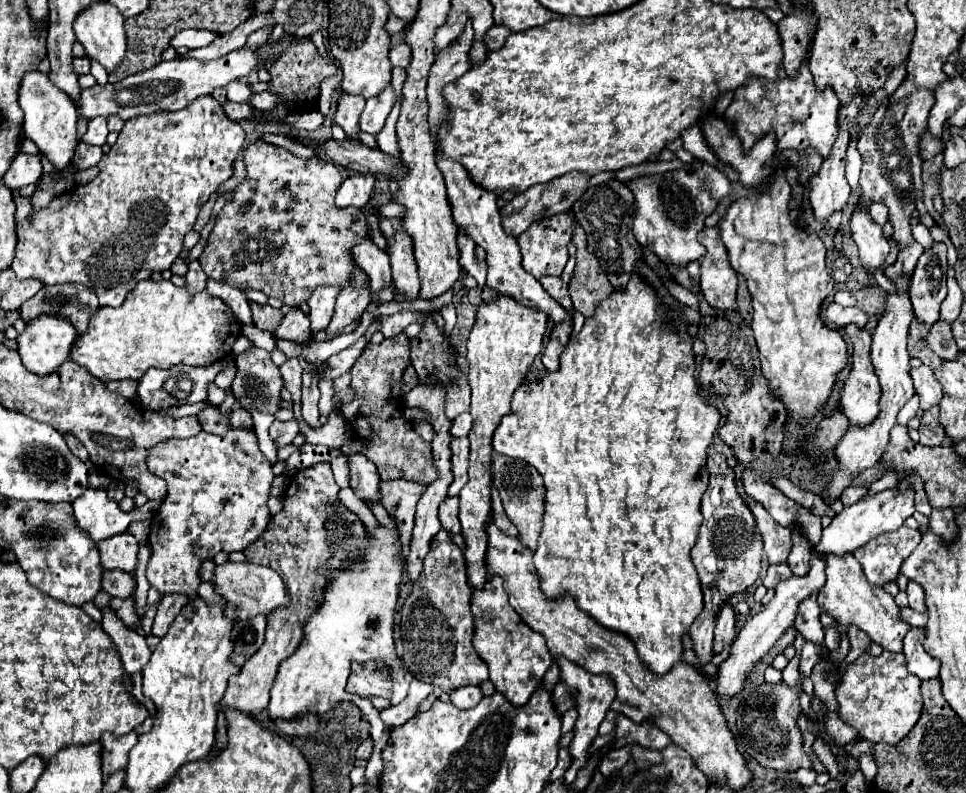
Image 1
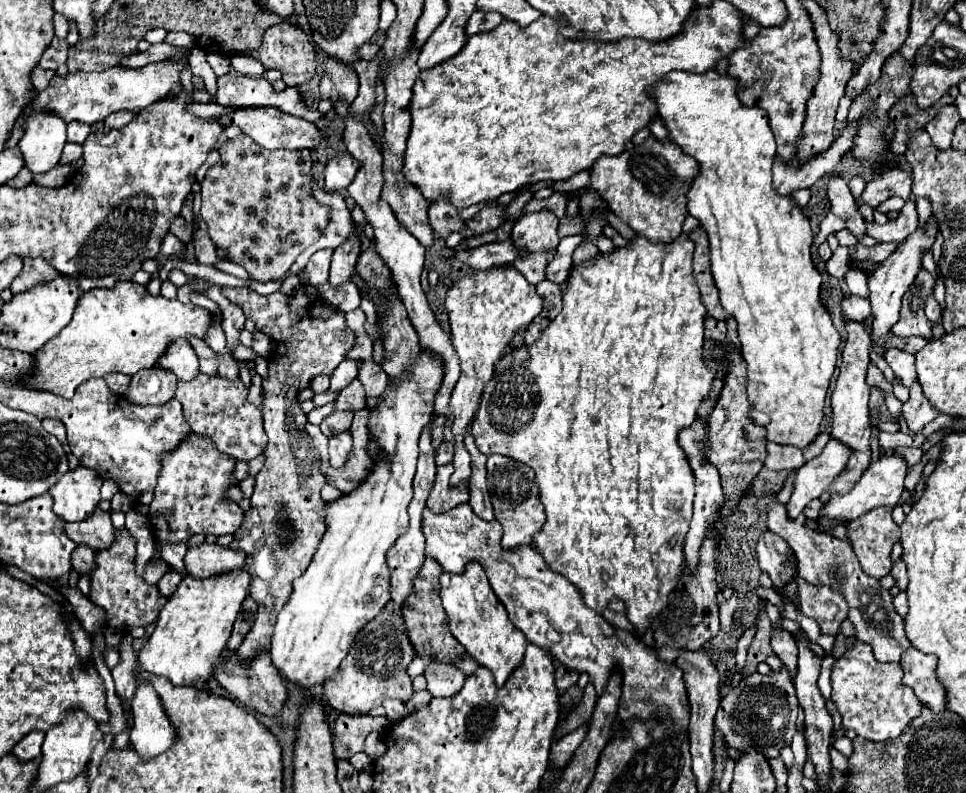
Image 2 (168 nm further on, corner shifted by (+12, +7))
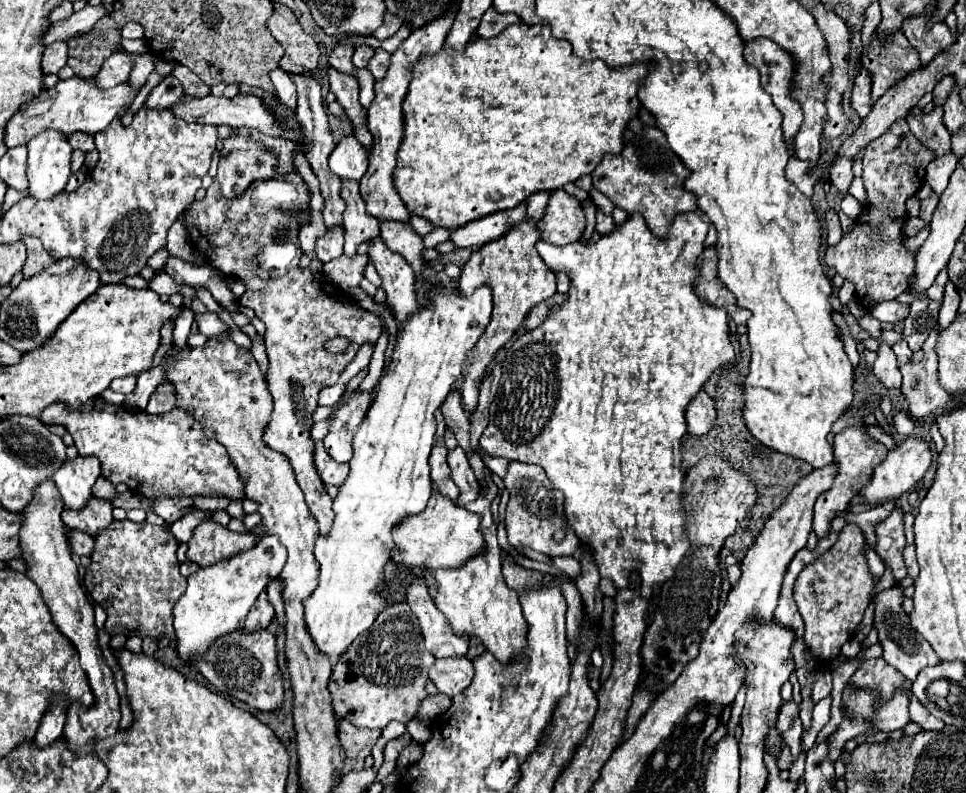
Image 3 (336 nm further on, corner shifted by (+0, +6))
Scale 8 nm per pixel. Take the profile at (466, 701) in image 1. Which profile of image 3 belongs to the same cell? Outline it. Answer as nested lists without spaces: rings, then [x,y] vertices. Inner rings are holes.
[[[452,656],[452,658],[440,658],[430,668],[430,680],[436,684],[436,688],[454,698],[460,694],[468,684],[472,682],[474,668],[472,662],[466,656]]]

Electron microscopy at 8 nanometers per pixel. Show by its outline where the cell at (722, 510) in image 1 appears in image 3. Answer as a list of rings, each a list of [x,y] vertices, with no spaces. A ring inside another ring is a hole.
[[[700,390],[692,402],[686,406],[686,424],[688,424],[688,432],[694,436],[706,434],[712,430],[716,420],[716,410],[714,410],[714,400]]]

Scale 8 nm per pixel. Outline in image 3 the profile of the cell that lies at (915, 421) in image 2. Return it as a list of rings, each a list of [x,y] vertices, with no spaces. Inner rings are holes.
[[[908,292],[902,293],[896,300],[903,304],[911,304],[915,300],[926,300],[928,302],[928,314],[934,318],[934,328],[932,332],[928,334],[926,342],[924,342],[924,356],[918,364],[900,364],[900,372],[902,372],[902,394],[904,398],[908,400],[908,412],[914,416],[914,418],[926,418],[926,416],[932,416],[940,410],[944,410],[946,402],[950,400],[950,394],[940,386],[938,382],[938,356],[936,356],[936,338],[938,338],[938,310],[940,310],[940,302],[934,302],[930,300],[926,295],[912,295]]]

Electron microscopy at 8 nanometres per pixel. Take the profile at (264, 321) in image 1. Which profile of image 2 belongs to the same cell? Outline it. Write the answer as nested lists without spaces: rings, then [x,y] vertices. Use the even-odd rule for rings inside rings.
[[[224,287],[222,291],[260,331],[276,341],[268,365],[268,379],[262,381],[266,391],[262,405],[264,431],[268,435],[266,463],[256,475],[254,493],[250,497],[252,509],[246,513],[240,531],[236,531],[234,541],[230,543],[232,549],[242,549],[248,555],[246,571],[252,575],[250,597],[258,603],[258,617],[236,651],[240,661],[248,665],[258,653],[270,651],[272,627],[276,615],[292,595],[292,581],[306,571],[326,533],[326,503],[320,497],[326,479],[320,471],[320,453],[304,429],[308,419],[300,409],[296,395],[306,389],[316,375],[330,375],[332,369],[344,361],[344,355],[354,345],[354,333],[348,329],[342,311],[330,319],[318,319],[310,311],[290,311],[288,297],[280,291],[272,295],[258,295],[248,287]],[[282,527],[290,527],[292,537],[280,537],[278,529]]]

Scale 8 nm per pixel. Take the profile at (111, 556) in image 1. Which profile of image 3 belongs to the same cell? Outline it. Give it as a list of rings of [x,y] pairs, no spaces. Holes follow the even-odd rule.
[[[92,496],[88,504],[82,510],[64,510],[62,522],[66,528],[88,532],[90,536],[96,536],[102,528],[106,528],[112,522],[112,504],[108,500],[98,500]]]

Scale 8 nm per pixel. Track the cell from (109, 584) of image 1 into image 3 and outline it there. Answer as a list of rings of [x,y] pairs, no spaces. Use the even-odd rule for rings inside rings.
[[[70,530],[68,540],[72,544],[72,552],[76,552],[78,556],[90,556],[92,546],[94,546],[94,538],[90,534],[80,532],[80,530]]]

